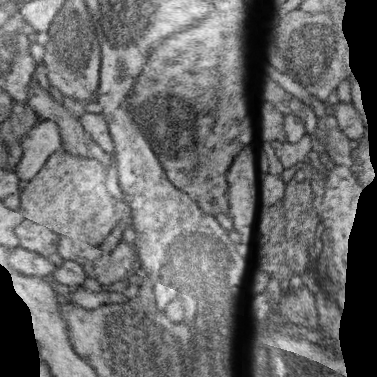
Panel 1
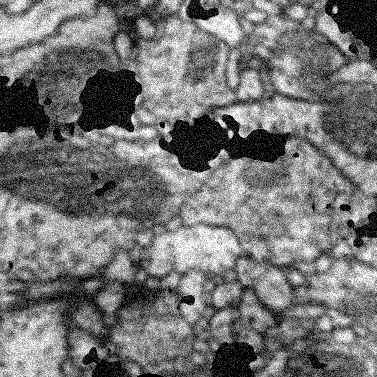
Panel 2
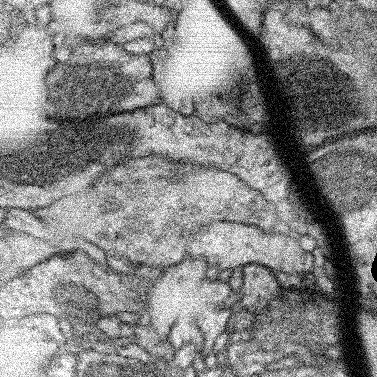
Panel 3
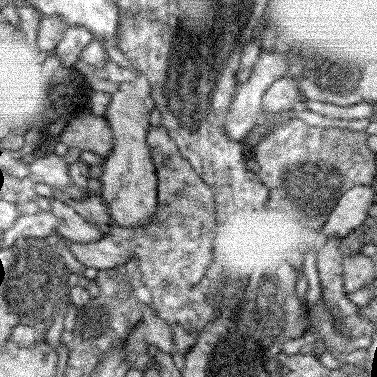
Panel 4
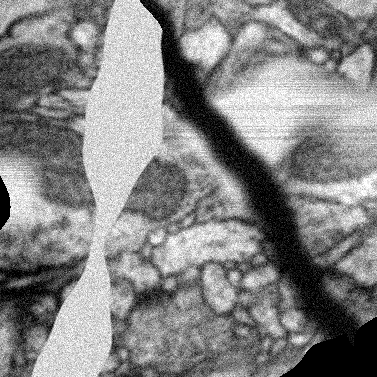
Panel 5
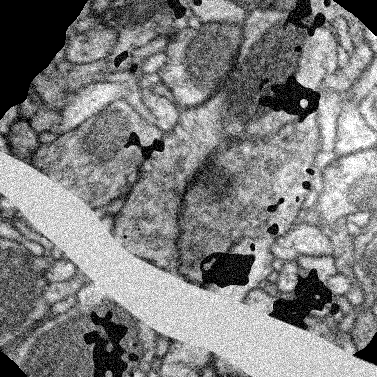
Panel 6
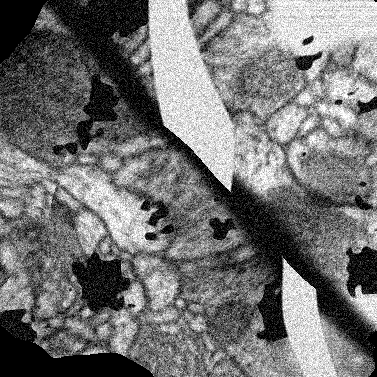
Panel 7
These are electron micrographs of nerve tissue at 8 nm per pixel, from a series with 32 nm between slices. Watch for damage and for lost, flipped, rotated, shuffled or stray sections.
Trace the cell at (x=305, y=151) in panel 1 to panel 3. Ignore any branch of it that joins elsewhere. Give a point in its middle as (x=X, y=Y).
(x=214, y=321)

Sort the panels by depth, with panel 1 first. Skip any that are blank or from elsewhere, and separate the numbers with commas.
1, 5, 2, 6, 3, 7, 4

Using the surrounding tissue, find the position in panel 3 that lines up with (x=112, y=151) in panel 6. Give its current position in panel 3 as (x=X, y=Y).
(x=231, y=91)

